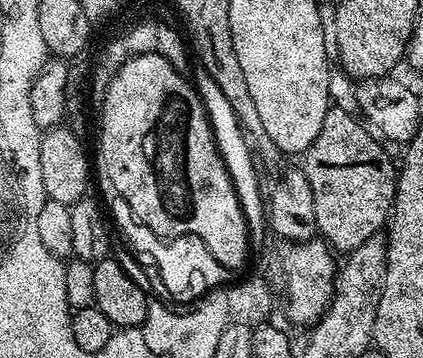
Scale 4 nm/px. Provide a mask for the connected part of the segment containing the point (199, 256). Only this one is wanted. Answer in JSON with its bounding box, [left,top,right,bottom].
[106,198,218,299]

